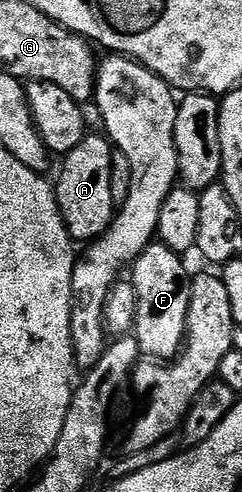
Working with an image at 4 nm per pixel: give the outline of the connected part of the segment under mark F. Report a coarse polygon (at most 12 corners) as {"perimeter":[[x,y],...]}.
{"perimeter":[[152,241],[135,259],[139,354],[171,361],[185,346],[192,276]]}

